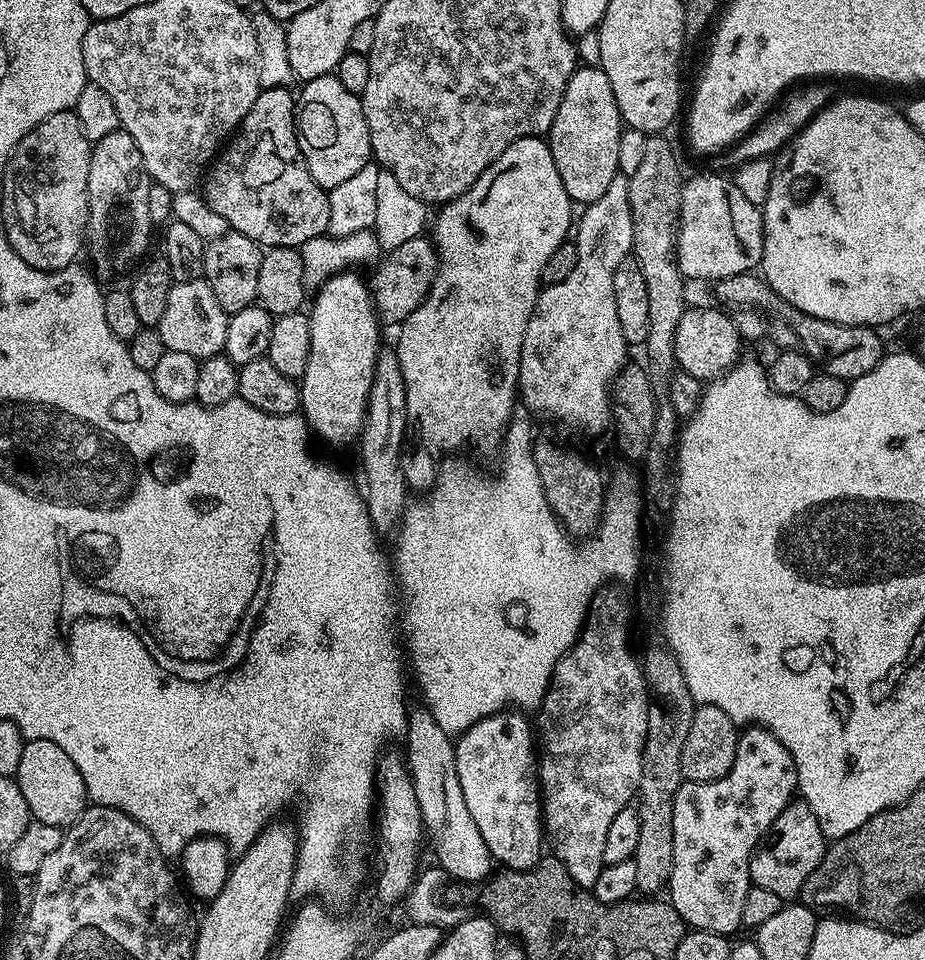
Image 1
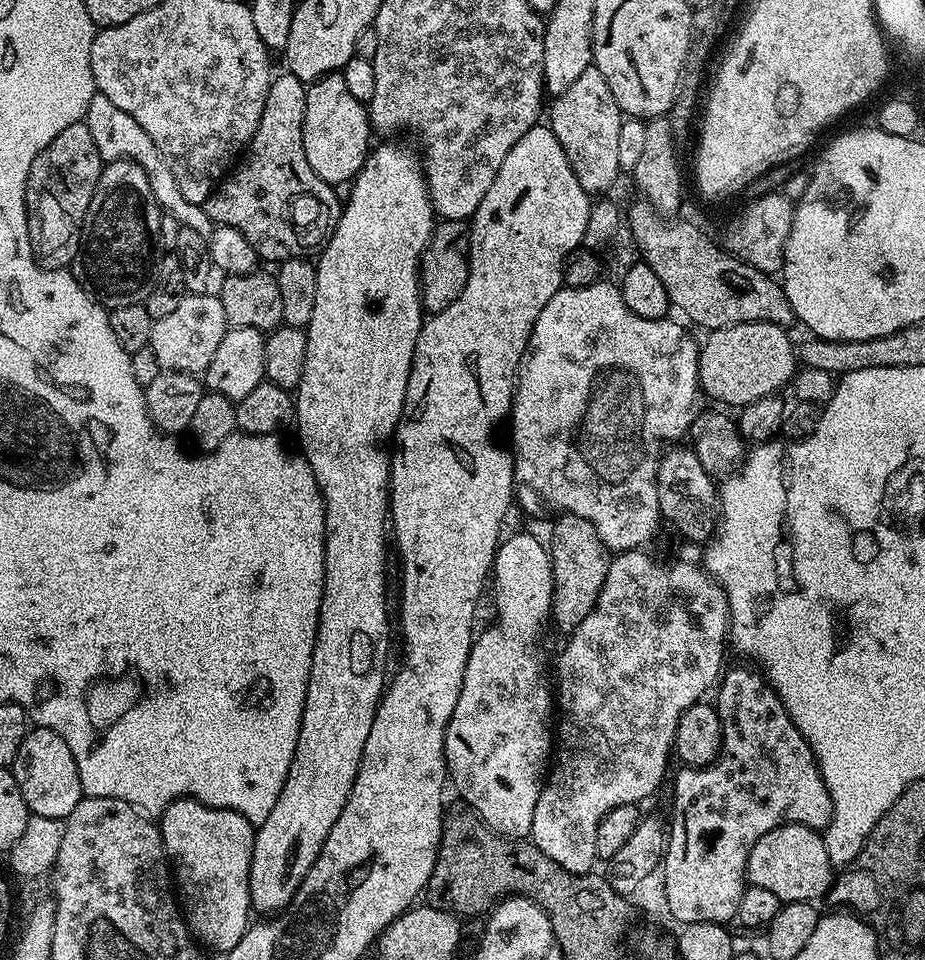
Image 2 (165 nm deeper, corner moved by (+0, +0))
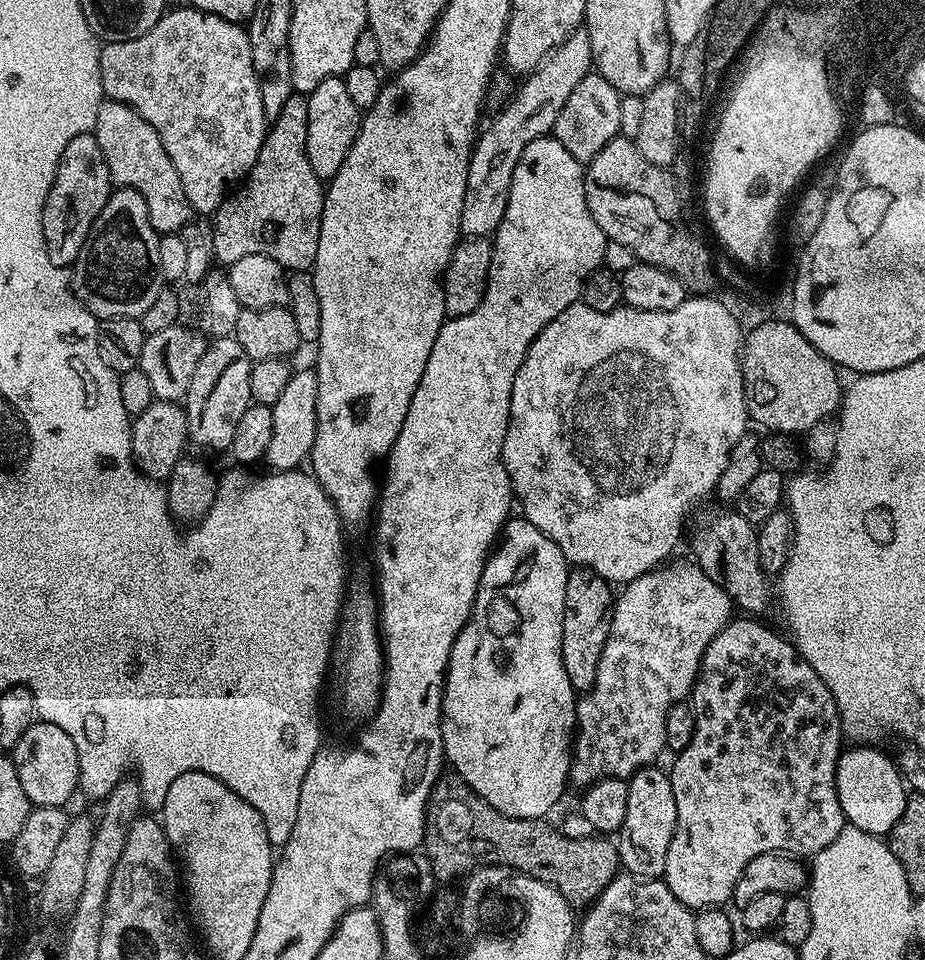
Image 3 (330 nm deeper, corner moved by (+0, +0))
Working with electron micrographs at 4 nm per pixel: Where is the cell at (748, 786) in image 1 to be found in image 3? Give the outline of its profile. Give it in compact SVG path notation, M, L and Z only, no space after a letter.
M733 618L728 621L728 625L721 630L714 638L714 642L710 642L710 646L706 646L706 654L700 663L700 672L696 675L696 685L693 686L690 693L690 703L692 705L692 712L696 715L694 722L694 738L690 738L690 746L686 746L686 750L675 753L676 760L670 767L670 775L672 777L672 789L674 790L674 806L678 806L678 814L676 815L676 829L674 830L674 838L670 842L670 850L666 854L666 870L662 877L664 883L670 886L670 890L674 894L674 898L678 898L678 902L682 902L687 908L699 910L701 908L719 908L727 905L732 900L734 894L734 886L738 882L738 878L742 878L742 870L746 870L746 862L750 862L750 858L758 858L758 854L763 852L782 852L791 854L797 858L815 858L815 856L822 850L826 850L826 846L830 846L830 842L834 842L834 838L838 838L838 834L846 826L844 818L844 811L838 802L838 790L836 789L836 763L840 760L840 753L842 751L842 729L840 726L840 711L834 702L834 698L830 694L830 690L826 686L826 682L822 682L822 678L818 678L818 674L814 674L814 666L810 666L810 662L806 662L806 658L800 656L799 650L796 649L795 643L791 639L779 636L776 632L771 632L764 624L759 624L759 619L756 618Z

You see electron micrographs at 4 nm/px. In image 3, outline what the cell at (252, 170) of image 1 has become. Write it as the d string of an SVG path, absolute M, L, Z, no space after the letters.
M300 94L286 98L286 106L282 106L282 114L278 114L278 118L271 121L268 131L264 133L262 150L254 166L239 187L214 213L214 219L211 221L212 254L221 265L227 266L238 262L238 258L246 258L246 254L266 254L266 258L274 258L274 262L278 262L286 270L311 269L318 254L318 234L326 188L320 177L314 174L306 158L307 125L307 99Z

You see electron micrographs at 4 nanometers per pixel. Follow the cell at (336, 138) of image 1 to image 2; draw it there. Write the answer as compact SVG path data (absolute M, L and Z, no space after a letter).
M329 72L321 76L308 88L306 98L306 118L304 119L304 149L306 150L306 162L327 184L333 186L347 185L349 181L360 173L360 167L368 159L370 143L368 139L374 136L374 129L368 119L368 109L365 101L354 98L350 89L346 86L346 78L340 72Z

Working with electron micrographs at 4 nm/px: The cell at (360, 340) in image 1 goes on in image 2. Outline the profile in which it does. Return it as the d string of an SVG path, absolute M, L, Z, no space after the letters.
M380 144L371 149L368 154L368 159L365 160L364 165L360 167L360 173L355 176L351 181L350 189L352 193L349 194L348 200L346 196L346 203L343 205L340 221L336 223L336 228L332 231L331 236L328 238L328 243L324 245L322 251L319 253L320 260L315 261L316 277L318 278L318 294L314 294L314 314L310 314L310 322L306 329L308 337L306 338L306 366L302 366L302 382L294 390L294 403L296 406L296 414L294 417L294 429L300 435L300 445L298 445L299 451L302 453L304 460L310 466L310 470L314 474L316 484L320 488L320 496L324 499L324 597L320 603L320 621L316 627L316 641L312 647L312 661L310 662L310 674L308 675L308 685L306 686L306 698L304 699L304 709L302 710L302 722L300 723L300 729L298 730L298 742L294 746L294 758L290 762L290 770L284 775L284 785L282 790L278 794L278 802L274 802L274 810L270 810L270 814L266 814L266 822L262 822L256 828L256 837L254 838L254 854L250 858L250 898L252 899L252 907L257 913L260 914L275 914L282 912L284 907L290 903L294 898L294 894L298 890L298 886L306 878L306 874L310 870L310 866L314 866L314 862L318 858L318 854L322 850L322 846L326 842L326 838L330 834L330 830L334 830L334 822L338 822L338 814L342 814L342 810L346 806L346 802L350 798L350 790L354 786L354 778L358 774L358 766L362 762L362 750L366 750L366 738L370 738L370 726L374 722L374 714L376 708L380 704L380 698L384 695L386 687L386 675L384 671L388 668L388 570L384 566L386 560L386 548L390 546L390 441L395 437L396 427L400 421L400 415L404 409L404 399L406 398L406 382L410 378L410 366L412 365L412 359L414 358L414 346L418 342L418 334L422 330L426 319L426 313L424 311L424 304L420 301L420 261L423 257L426 246L430 242L432 237L432 230L434 227L434 209L432 206L432 200L428 196L428 184L424 180L424 169L422 167L422 160L415 151L411 152L408 148L403 148L402 145L396 144Z

